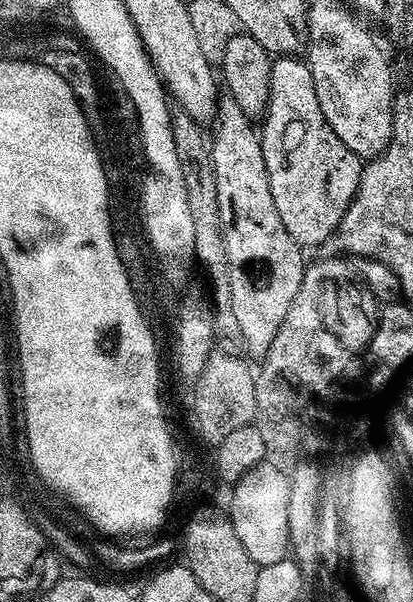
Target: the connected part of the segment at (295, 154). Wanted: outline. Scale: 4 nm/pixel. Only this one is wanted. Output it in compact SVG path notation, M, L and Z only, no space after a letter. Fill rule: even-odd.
M278 56L273 59L272 84L262 124L260 137L264 164L268 168L268 185L272 187L272 201L276 203L276 212L280 212L280 220L284 220L284 228L288 228L288 236L303 248L318 246L329 238L331 241L342 223L344 212L348 212L350 202L356 196L364 162L329 126L316 96L312 72L301 57Z

